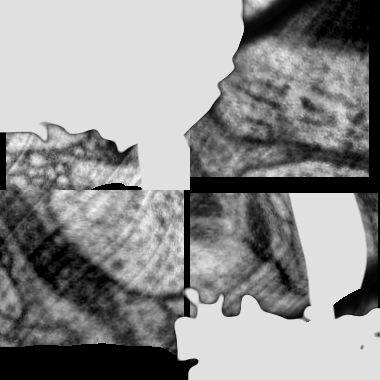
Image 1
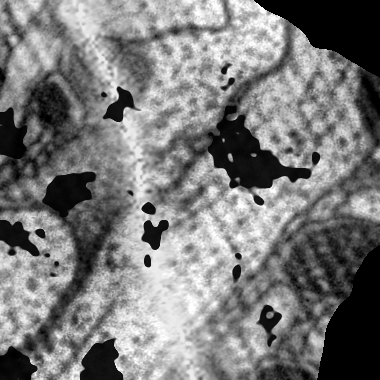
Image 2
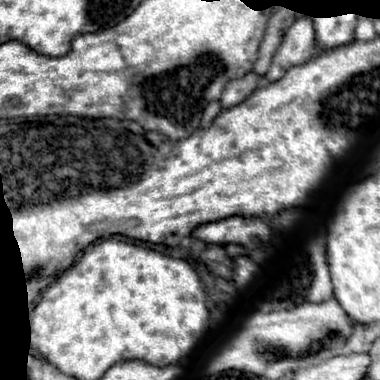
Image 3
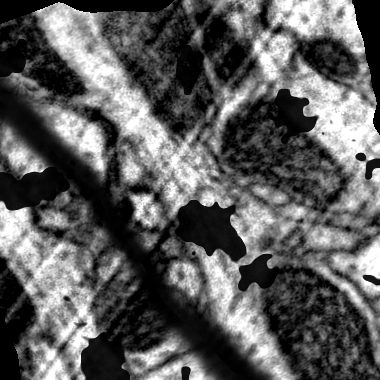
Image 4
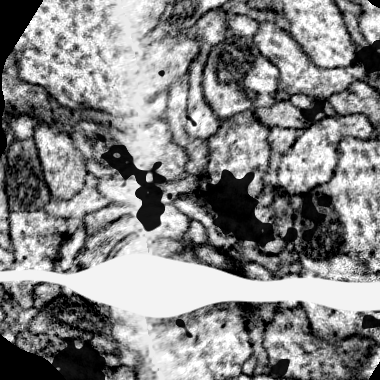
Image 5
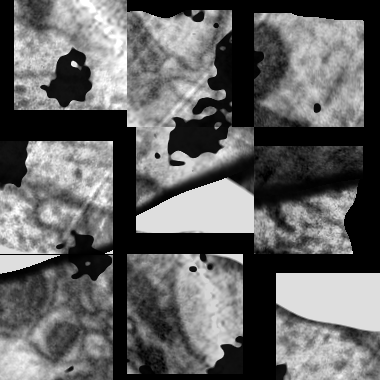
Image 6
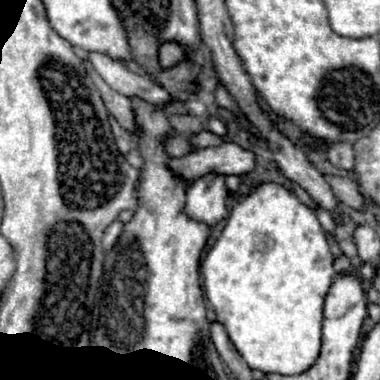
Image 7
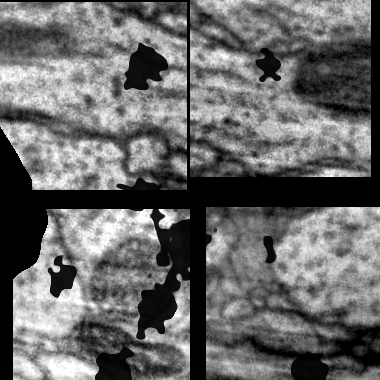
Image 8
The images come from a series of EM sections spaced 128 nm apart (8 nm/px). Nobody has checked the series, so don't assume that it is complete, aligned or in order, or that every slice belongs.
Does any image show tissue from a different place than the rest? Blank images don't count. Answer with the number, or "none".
5

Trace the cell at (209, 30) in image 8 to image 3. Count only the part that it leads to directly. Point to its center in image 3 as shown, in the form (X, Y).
(208, 116)

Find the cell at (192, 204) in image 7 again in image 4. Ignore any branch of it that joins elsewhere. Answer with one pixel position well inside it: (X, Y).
(147, 210)

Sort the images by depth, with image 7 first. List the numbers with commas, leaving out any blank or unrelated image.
7, 4, 3, 8, 2, 6, 1

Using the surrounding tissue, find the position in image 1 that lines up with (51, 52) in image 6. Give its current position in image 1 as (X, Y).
(269, 256)

